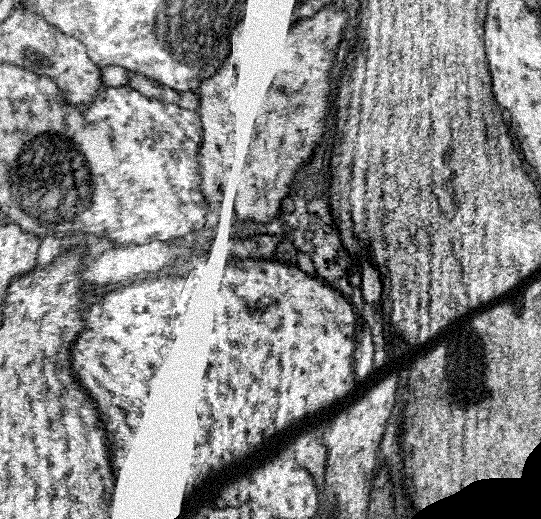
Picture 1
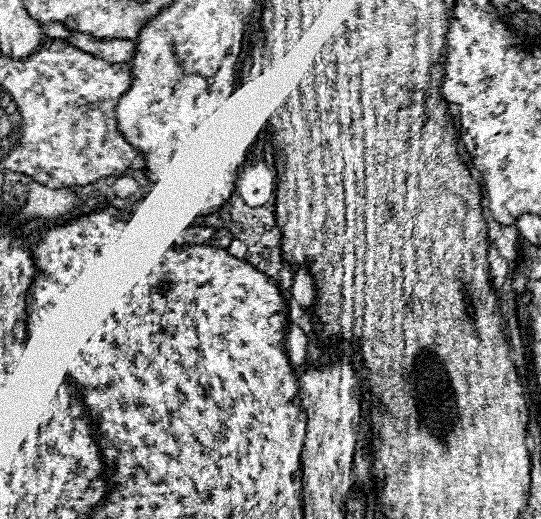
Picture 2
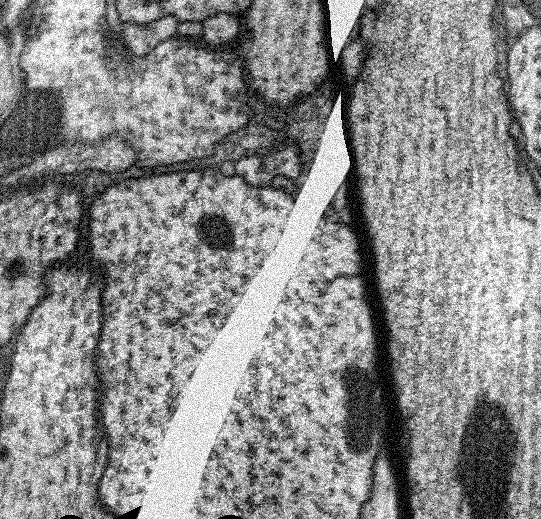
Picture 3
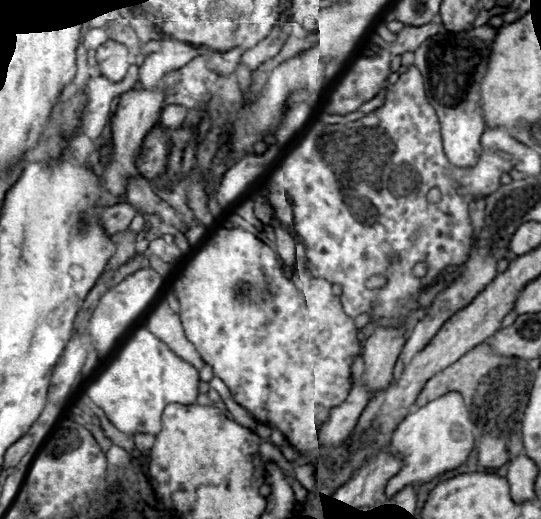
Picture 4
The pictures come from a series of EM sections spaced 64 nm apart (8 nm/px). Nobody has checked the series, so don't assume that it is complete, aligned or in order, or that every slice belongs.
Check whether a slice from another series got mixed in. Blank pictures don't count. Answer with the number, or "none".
4

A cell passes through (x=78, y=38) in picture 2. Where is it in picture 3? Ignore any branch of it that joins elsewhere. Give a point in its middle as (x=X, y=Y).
(x=220, y=28)

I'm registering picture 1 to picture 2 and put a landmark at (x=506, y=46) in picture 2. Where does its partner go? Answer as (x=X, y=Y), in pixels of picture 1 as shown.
(x=537, y=40)

